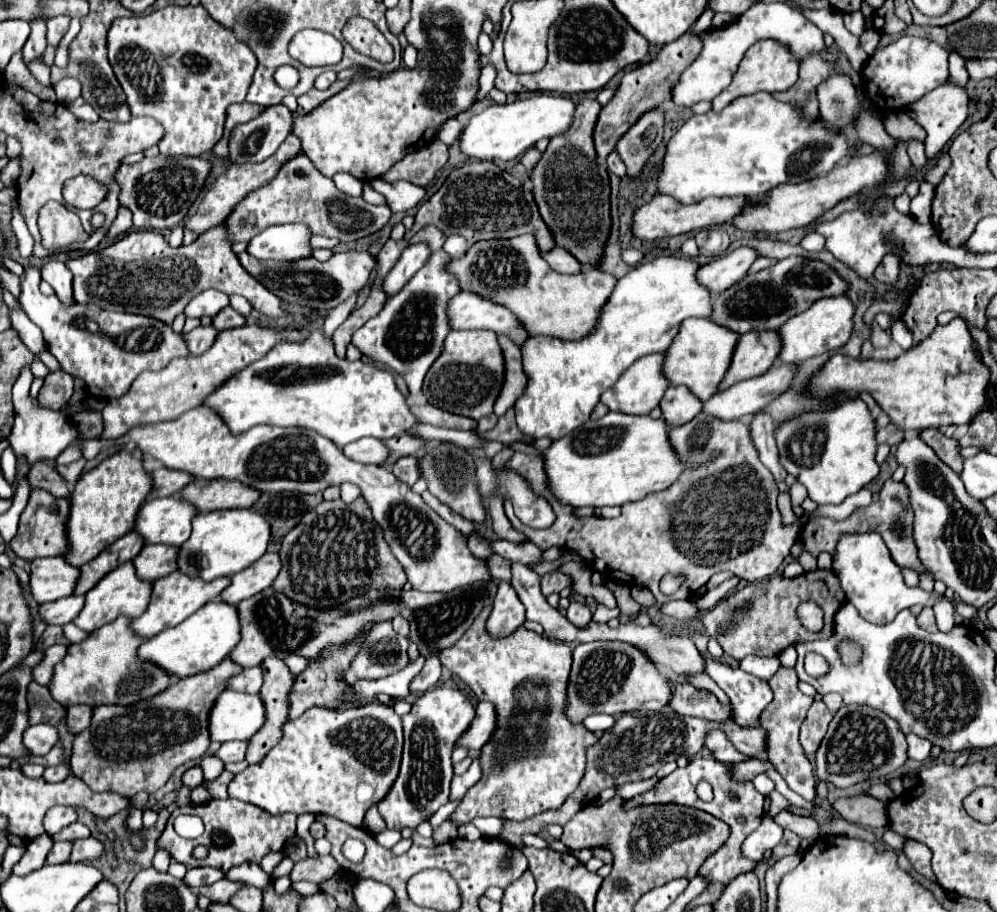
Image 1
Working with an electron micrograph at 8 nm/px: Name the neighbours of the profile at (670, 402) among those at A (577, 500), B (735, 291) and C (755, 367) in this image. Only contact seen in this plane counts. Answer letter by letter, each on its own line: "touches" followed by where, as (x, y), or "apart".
A: touches (665, 423)
B: apart
C: apart

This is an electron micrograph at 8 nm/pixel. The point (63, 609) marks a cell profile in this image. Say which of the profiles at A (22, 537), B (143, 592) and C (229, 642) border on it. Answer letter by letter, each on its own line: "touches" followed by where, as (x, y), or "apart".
A: apart
B: touches (81, 609)
C: apart

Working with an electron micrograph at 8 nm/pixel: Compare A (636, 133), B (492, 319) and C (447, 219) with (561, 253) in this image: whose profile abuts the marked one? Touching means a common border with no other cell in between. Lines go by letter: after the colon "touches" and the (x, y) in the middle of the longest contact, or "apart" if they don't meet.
A: apart
B: apart
C: touches (549, 250)

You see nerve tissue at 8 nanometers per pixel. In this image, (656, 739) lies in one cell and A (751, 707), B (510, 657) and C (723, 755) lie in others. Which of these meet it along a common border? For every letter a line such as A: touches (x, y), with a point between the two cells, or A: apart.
A: touches (742, 727)
B: touches (569, 794)
C: touches (729, 741)

